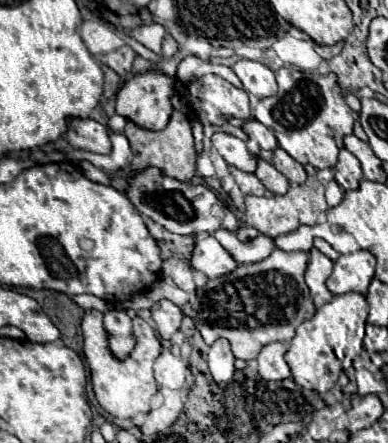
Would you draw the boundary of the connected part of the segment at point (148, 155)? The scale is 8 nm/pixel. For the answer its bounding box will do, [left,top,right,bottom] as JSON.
[125,111,197,181]

